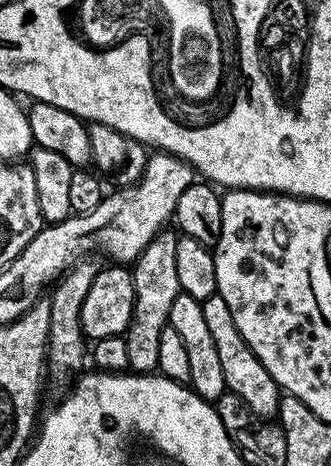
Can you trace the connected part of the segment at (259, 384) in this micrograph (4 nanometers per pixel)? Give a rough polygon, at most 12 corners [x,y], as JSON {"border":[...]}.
{"border":[[220,295],[203,300],[229,391],[261,419],[282,392]]}

